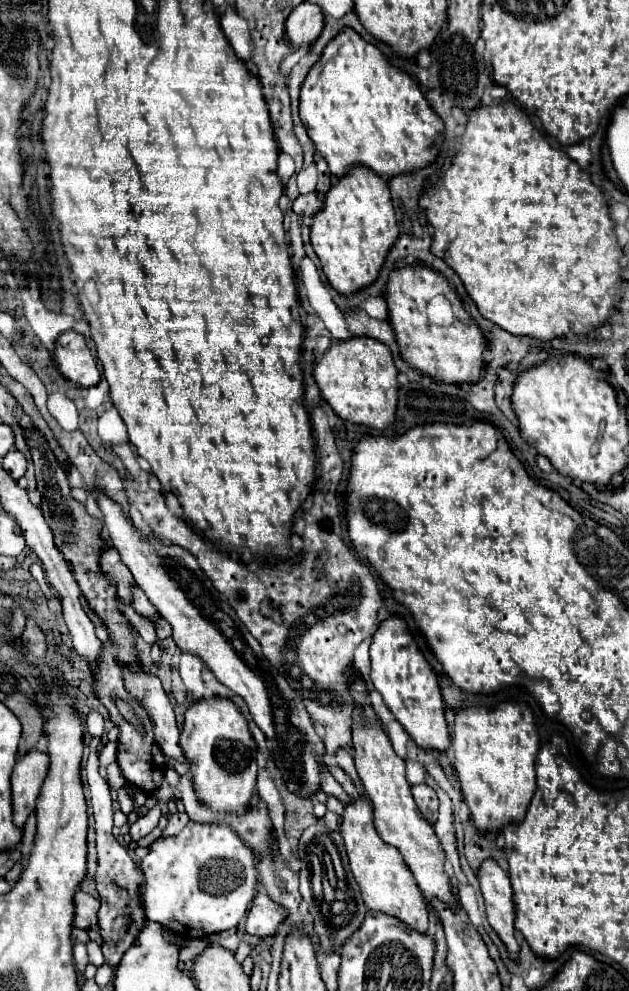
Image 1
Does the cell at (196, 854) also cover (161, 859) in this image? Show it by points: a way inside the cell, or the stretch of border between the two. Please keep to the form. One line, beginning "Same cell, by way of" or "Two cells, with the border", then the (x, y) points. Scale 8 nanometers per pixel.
Same cell, by way of (164, 858)

